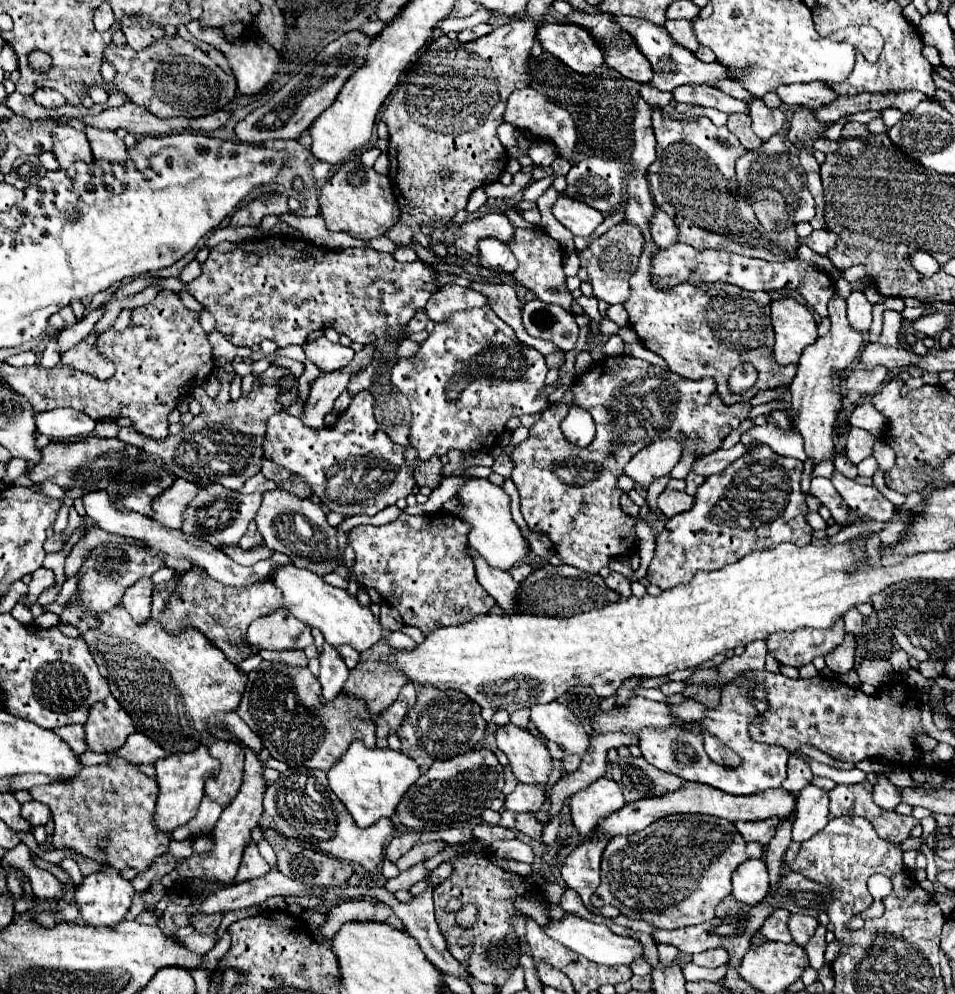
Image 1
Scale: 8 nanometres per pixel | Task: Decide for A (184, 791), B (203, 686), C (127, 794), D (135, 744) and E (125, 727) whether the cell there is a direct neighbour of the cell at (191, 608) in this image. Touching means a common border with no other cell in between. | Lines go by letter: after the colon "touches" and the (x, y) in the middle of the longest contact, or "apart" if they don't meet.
A: apart
B: touches (201, 633)
C: apart
D: apart
E: apart

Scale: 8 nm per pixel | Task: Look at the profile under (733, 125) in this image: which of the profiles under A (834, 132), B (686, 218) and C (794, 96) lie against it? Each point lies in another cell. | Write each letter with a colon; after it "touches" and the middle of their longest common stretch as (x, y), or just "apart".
A: apart
B: touches (736, 137)
C: apart

